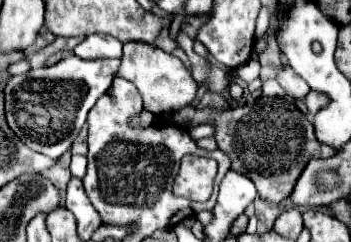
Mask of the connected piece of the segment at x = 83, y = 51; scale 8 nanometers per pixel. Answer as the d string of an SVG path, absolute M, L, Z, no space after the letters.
M91 35L85 37L85 41L81 41L75 47L75 55L81 59L103 59L103 57L121 57L121 47L123 43L117 41L111 35Z

